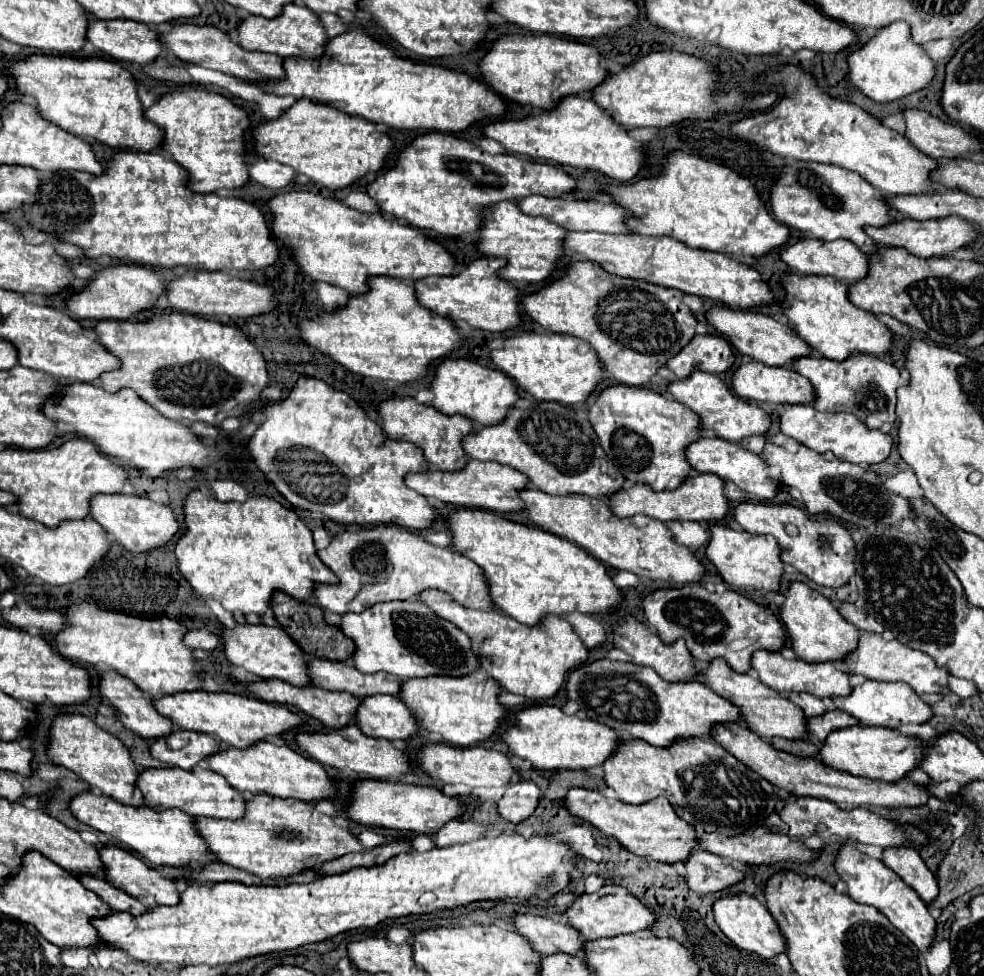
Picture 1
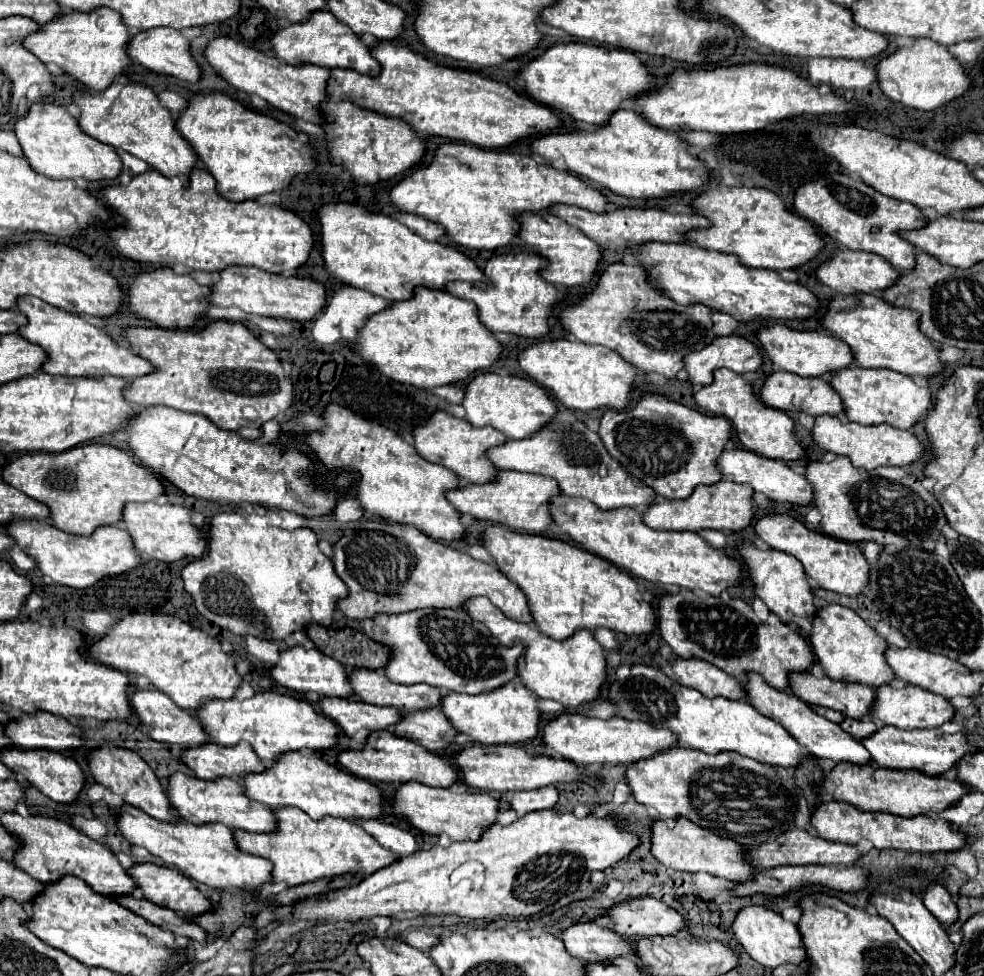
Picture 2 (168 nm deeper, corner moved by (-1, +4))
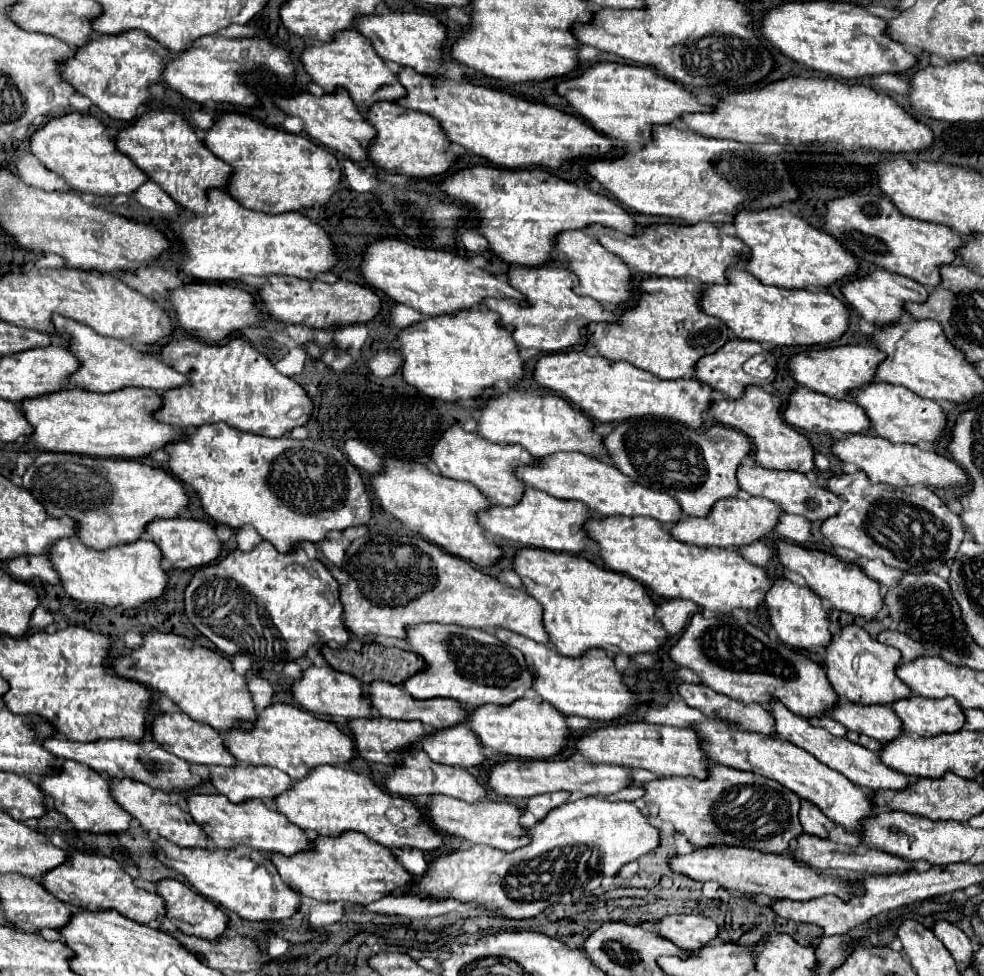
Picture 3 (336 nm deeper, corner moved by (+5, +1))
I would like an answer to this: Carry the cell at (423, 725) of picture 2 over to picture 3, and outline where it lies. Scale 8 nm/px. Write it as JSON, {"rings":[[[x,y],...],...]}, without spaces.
{"rings":[[[455,725],[445,731],[435,731],[419,747],[437,763],[459,767],[481,767],[485,763],[483,745],[467,725]]]}

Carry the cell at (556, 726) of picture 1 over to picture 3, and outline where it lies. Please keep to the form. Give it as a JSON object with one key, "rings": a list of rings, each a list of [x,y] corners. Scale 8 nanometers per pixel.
{"rings":[[[635,721],[625,725],[607,725],[589,731],[585,737],[577,739],[577,751],[591,763],[613,763],[631,769],[647,769],[657,775],[677,775],[677,777],[697,777],[707,779],[709,759],[701,749],[701,739],[691,727],[671,727],[653,725],[647,721]]]}

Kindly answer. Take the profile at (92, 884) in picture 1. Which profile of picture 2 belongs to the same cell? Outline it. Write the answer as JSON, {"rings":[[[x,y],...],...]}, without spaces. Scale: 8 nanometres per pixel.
{"rings":[[[123,894],[123,896],[113,896],[121,906],[129,908],[131,912],[139,914],[141,918],[145,918],[147,922],[155,924],[155,926],[161,926],[161,928],[167,928],[171,930],[173,934],[179,934],[179,936],[187,936],[199,944],[205,944],[207,942],[207,934],[205,930],[201,930],[201,926],[193,926],[191,922],[185,922],[185,918],[181,918],[179,914],[175,914],[173,910],[167,910],[163,906],[157,906],[145,898],[135,898],[135,896],[129,896],[129,894]]]}

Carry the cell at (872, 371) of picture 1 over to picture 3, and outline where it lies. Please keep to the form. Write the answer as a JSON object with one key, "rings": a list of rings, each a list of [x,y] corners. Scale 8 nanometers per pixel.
{"rings":[[[871,383],[867,389],[855,391],[853,401],[861,405],[871,419],[873,433],[879,437],[889,439],[891,443],[937,443],[943,437],[947,425],[947,413],[931,399],[921,399],[911,393],[907,387],[897,387],[891,383]]]}

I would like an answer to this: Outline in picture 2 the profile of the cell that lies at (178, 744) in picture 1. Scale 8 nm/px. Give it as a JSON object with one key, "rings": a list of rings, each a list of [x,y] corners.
{"rings":[[[205,742],[201,746],[187,748],[179,760],[203,780],[219,776],[241,780],[245,774],[261,772],[265,768],[247,742],[239,742],[235,746],[219,746],[215,742]]]}

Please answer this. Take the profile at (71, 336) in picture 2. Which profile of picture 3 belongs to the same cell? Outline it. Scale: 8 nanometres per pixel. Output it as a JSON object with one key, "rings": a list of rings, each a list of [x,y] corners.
{"rings":[[[53,317],[53,325],[57,327],[57,331],[67,333],[71,337],[69,349],[81,361],[79,373],[71,377],[71,381],[75,381],[79,389],[95,391],[95,393],[111,393],[111,391],[119,391],[125,387],[145,387],[153,391],[169,391],[169,389],[185,387],[189,383],[189,379],[183,373],[177,373],[173,367],[169,367],[167,363],[159,361],[153,355],[145,355],[143,351],[139,351],[127,341],[97,335],[95,331],[91,331],[91,327],[83,323],[75,323],[75,321],[63,321],[61,317]]]}

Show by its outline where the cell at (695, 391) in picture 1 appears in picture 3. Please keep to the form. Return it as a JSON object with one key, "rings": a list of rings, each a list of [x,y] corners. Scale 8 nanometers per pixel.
{"rings":[[[751,385],[745,389],[743,399],[715,401],[709,411],[721,425],[733,427],[751,439],[751,443],[755,445],[757,465],[761,465],[765,469],[779,469],[779,471],[801,471],[801,473],[815,471],[815,463],[813,463],[815,451],[813,451],[809,439],[785,423],[783,413],[781,413],[783,411],[781,399],[771,395],[769,391],[765,391],[763,387]]]}

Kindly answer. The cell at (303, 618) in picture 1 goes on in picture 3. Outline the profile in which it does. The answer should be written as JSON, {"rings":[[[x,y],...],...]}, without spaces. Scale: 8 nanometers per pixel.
{"rings":[[[365,645],[361,651],[355,651],[355,659],[353,659],[353,651],[347,647],[339,647],[339,649],[331,649],[331,647],[323,647],[321,655],[327,659],[327,663],[339,671],[339,673],[347,673],[355,679],[359,679],[361,683],[373,683],[373,681],[387,681],[391,685],[401,685],[403,681],[407,681],[409,677],[413,677],[415,673],[425,669],[425,661],[409,651],[397,649],[397,647],[379,647],[379,645]]]}

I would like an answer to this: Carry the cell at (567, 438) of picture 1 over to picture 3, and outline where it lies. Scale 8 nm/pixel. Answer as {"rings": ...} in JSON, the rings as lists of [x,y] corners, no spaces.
{"rings":[[[555,453],[551,457],[541,459],[535,467],[517,469],[517,477],[521,477],[521,481],[525,481],[525,485],[551,493],[557,499],[581,501],[581,503],[589,505],[589,509],[601,517],[645,515],[645,517],[653,517],[667,525],[673,525],[683,519],[681,505],[667,493],[651,491],[649,487],[643,487],[643,485],[631,481],[631,477],[623,475],[613,465],[587,457],[583,453]]]}

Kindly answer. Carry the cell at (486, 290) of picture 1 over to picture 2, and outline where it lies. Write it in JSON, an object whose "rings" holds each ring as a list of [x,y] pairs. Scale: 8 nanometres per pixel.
{"rings":[[[515,252],[515,254],[497,254],[487,260],[485,278],[487,282],[449,282],[445,290],[457,298],[469,300],[479,310],[479,320],[493,334],[509,332],[525,338],[541,338],[549,332],[547,318],[551,316],[553,306],[563,298],[563,294],[547,284],[537,272],[545,266],[545,260],[537,254]]]}

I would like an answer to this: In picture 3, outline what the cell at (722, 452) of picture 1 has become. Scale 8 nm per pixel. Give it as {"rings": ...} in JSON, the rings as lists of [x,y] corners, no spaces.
{"rings":[[[741,465],[737,471],[737,477],[739,477],[739,485],[743,491],[757,495],[757,497],[765,497],[769,501],[775,501],[775,503],[783,505],[785,513],[803,515],[809,521],[825,521],[829,517],[835,517],[843,503],[827,487],[811,483],[803,473],[797,473],[797,471],[771,471],[771,469],[759,467],[759,465]]]}

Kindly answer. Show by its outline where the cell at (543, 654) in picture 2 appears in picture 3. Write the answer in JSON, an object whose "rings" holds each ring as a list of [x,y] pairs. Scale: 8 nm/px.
{"rings":[[[497,629],[495,635],[499,637],[499,641],[511,647],[517,647],[525,655],[529,669],[535,673],[533,689],[547,703],[557,707],[561,713],[579,715],[579,717],[587,717],[587,719],[603,721],[603,723],[611,723],[611,721],[617,721],[617,719],[623,719],[635,713],[635,705],[639,701],[623,683],[623,675],[617,671],[613,657],[609,653],[603,653],[601,649],[591,649],[587,657],[573,659],[573,657],[559,655],[555,649],[547,645],[535,643],[527,637],[515,635],[505,629]]]}

